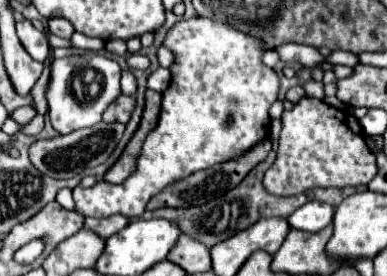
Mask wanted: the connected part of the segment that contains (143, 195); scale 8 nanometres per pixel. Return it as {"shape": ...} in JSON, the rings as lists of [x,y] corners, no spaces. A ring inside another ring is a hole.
{"shape":[[[196,16],[176,22],[168,30],[164,46],[172,50],[174,62],[170,66],[170,84],[162,92],[158,124],[148,132],[142,144],[136,170],[122,184],[96,182],[92,188],[74,188],[76,212],[84,218],[122,214],[128,220],[136,220],[144,214],[148,200],[166,186],[198,170],[240,158],[268,136],[268,112],[278,100],[280,76],[262,62],[266,50],[262,38]],[[228,118],[232,118],[234,124],[226,126]]]}

